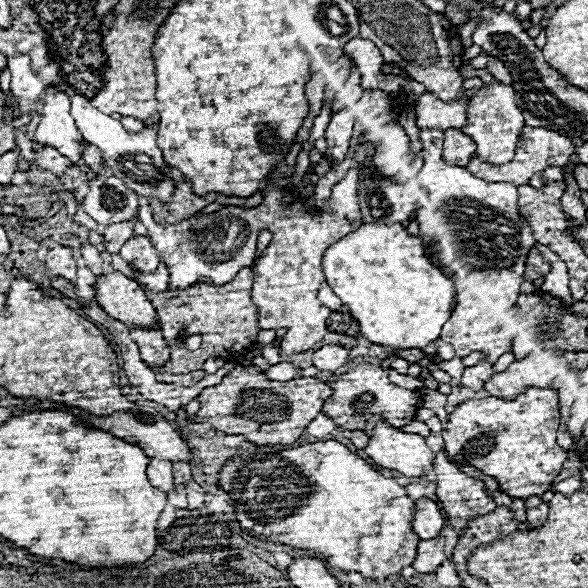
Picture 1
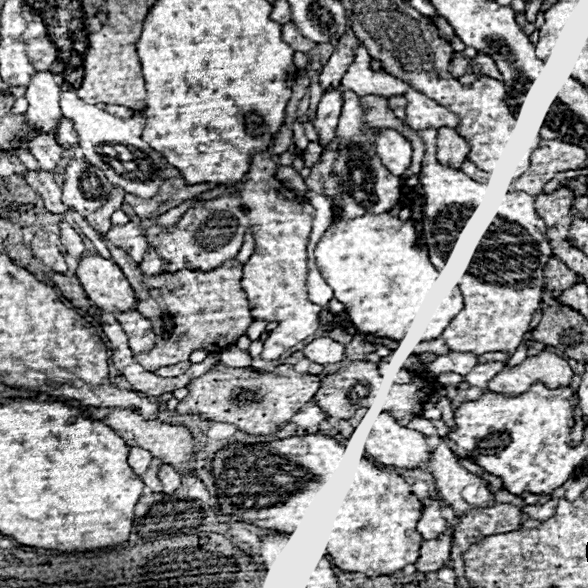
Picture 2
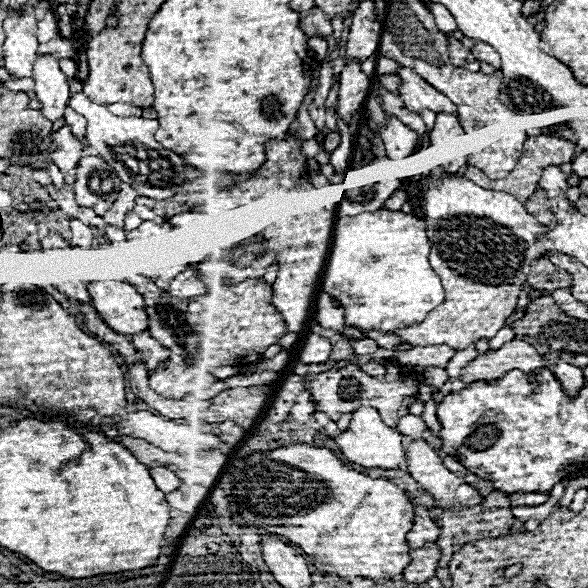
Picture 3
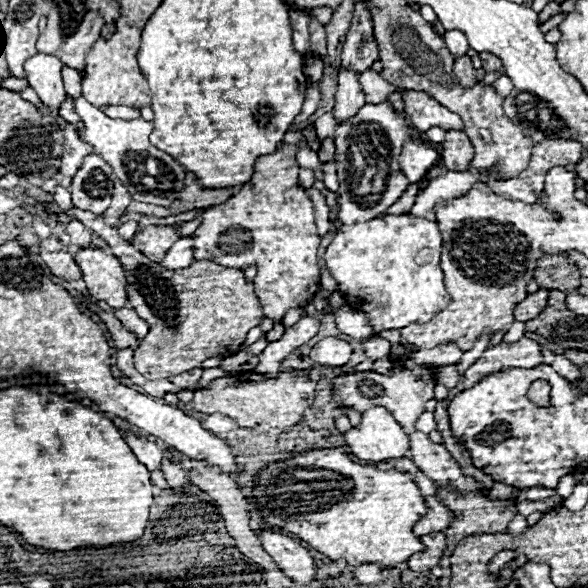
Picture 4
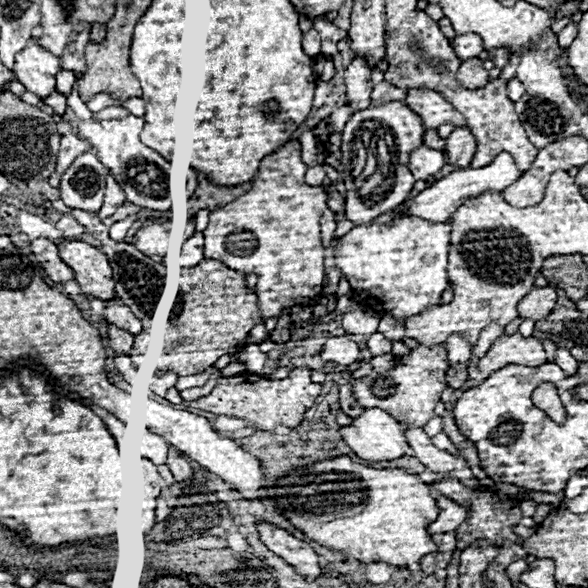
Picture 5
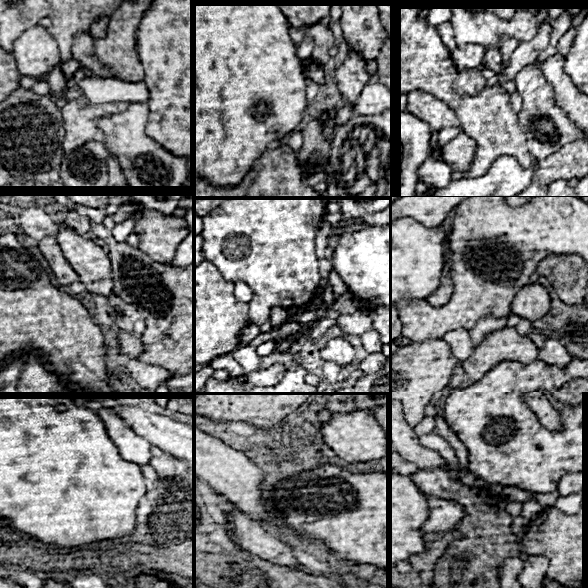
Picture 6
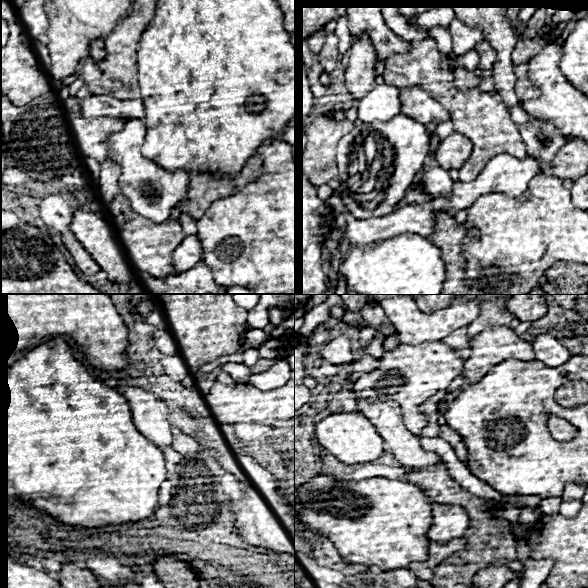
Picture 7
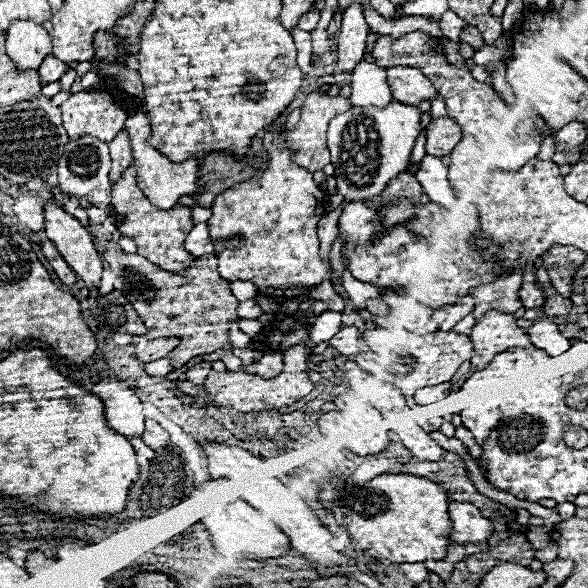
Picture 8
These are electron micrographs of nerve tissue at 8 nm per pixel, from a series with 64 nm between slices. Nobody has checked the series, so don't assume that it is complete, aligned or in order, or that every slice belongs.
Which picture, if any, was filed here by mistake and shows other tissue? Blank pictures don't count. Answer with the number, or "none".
none

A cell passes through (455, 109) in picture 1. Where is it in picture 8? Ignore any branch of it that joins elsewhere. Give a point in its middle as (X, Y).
(409, 86)

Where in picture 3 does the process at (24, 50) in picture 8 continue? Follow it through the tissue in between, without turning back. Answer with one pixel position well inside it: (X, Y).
(51, 88)

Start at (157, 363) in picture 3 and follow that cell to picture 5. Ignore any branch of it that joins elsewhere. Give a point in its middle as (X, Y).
(120, 315)

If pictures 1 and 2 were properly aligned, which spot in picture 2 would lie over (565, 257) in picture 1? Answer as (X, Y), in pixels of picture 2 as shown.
(580, 267)

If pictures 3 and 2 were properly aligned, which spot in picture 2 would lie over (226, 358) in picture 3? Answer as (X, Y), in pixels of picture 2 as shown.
(200, 345)

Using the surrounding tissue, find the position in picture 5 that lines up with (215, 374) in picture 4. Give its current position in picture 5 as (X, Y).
(220, 374)

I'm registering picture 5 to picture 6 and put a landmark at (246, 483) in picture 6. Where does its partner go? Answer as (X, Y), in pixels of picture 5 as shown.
(260, 482)

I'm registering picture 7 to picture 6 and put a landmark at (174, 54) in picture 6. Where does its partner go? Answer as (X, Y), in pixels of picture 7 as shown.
(172, 69)

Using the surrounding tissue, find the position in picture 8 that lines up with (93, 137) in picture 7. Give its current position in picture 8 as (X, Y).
(98, 123)

